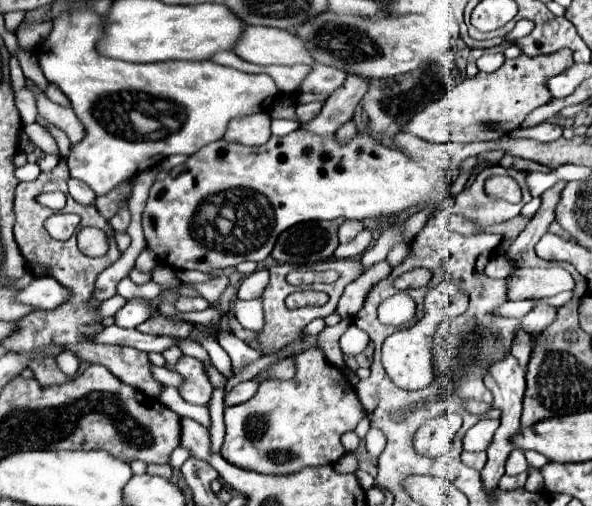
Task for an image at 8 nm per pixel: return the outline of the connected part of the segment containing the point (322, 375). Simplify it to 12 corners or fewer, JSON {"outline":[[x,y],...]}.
{"outline":[[320,348],[224,410],[220,454],[292,474],[338,462],[364,410]]}

